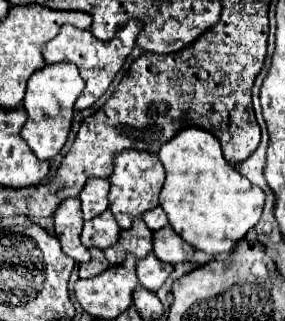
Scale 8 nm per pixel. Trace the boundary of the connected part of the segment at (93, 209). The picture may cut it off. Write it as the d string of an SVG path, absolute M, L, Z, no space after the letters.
M90 178L84 186L84 190L80 192L80 200L82 200L82 214L84 220L90 220L102 212L108 210L110 200L108 200L108 190L110 190L110 182L102 180L102 178Z

